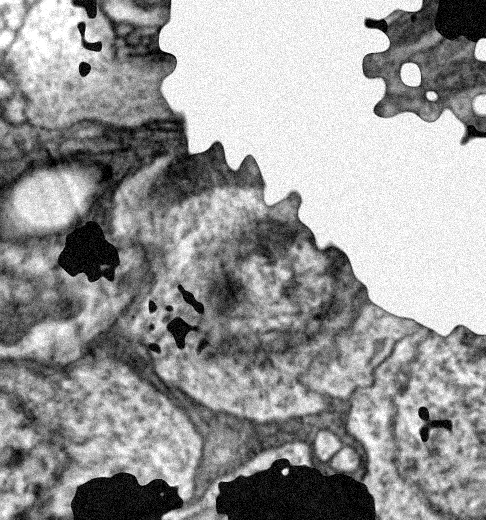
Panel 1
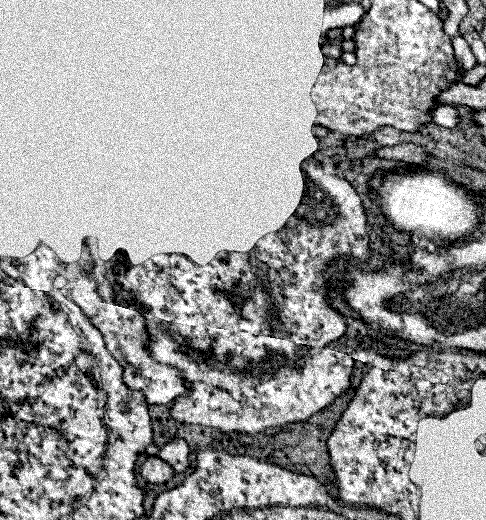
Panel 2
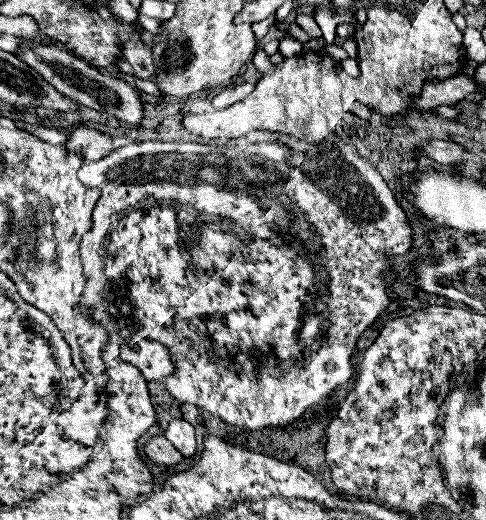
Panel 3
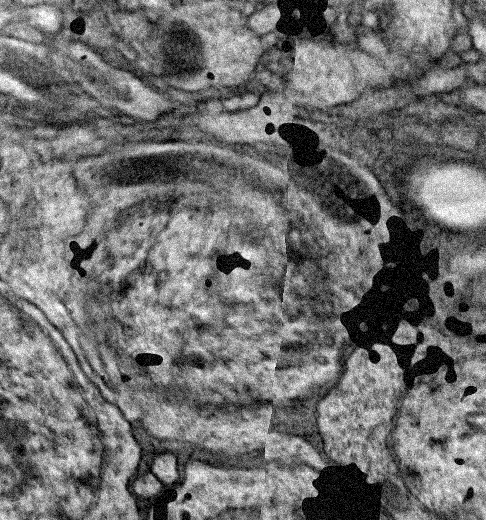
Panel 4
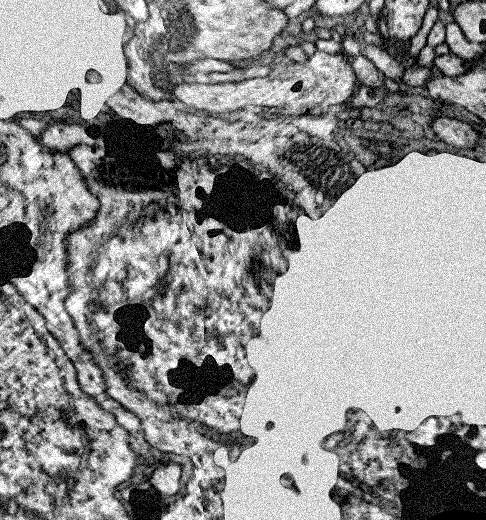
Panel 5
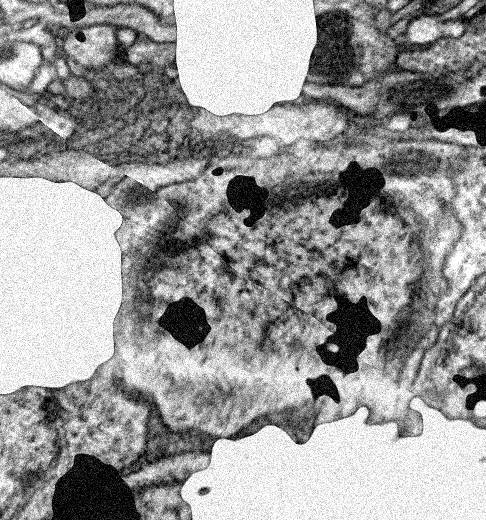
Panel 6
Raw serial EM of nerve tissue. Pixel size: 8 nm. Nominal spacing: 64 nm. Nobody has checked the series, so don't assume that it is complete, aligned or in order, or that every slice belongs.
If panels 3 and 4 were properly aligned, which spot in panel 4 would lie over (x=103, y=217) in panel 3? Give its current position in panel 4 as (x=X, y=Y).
(x=108, y=219)

